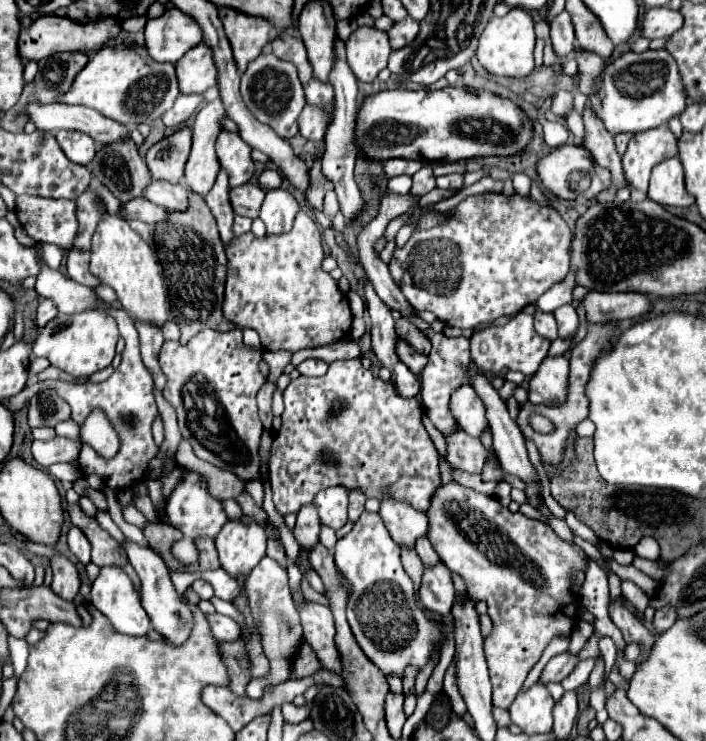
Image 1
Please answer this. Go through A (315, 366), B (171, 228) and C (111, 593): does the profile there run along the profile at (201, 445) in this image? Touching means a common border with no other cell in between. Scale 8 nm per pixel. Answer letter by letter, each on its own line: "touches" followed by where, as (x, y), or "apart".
A: apart
B: touches (202, 330)
C: apart

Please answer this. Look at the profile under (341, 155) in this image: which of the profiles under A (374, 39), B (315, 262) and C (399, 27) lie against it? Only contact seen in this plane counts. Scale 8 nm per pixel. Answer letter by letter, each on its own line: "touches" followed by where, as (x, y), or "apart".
A: touches (348, 64)
B: apart
C: apart

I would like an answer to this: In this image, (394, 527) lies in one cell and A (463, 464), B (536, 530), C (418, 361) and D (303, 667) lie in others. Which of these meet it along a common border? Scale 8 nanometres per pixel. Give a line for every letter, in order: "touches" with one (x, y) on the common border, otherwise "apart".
A: apart
B: touches (428, 524)
C: apart
D: apart

